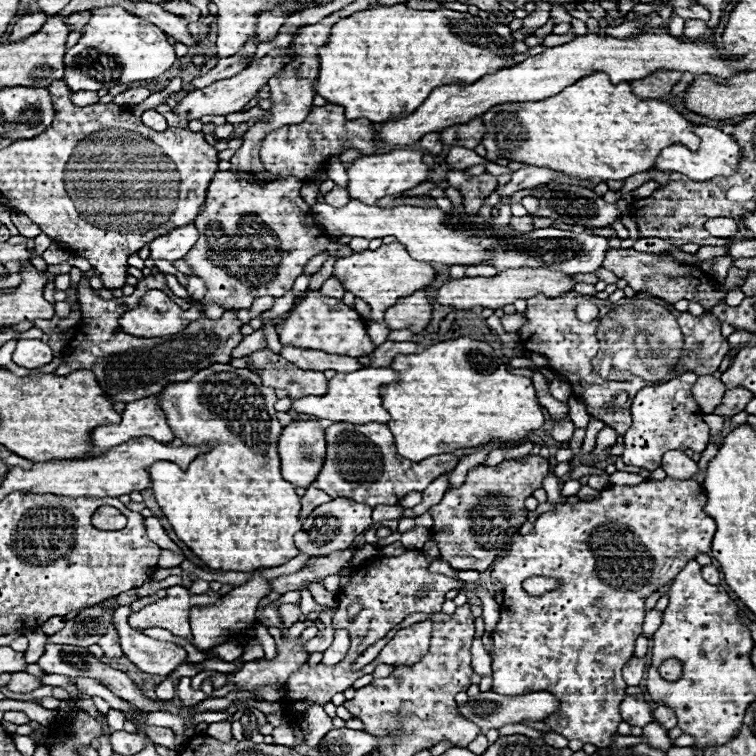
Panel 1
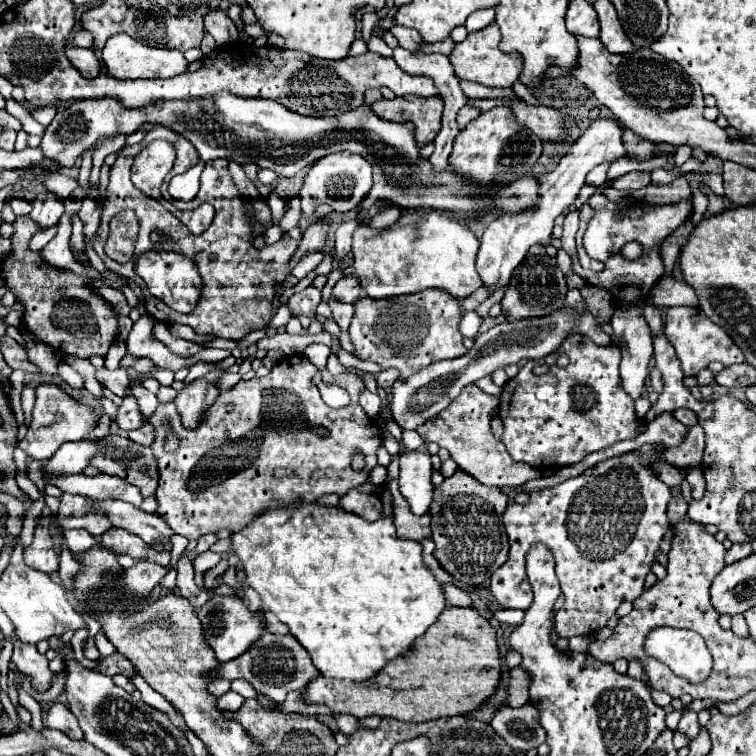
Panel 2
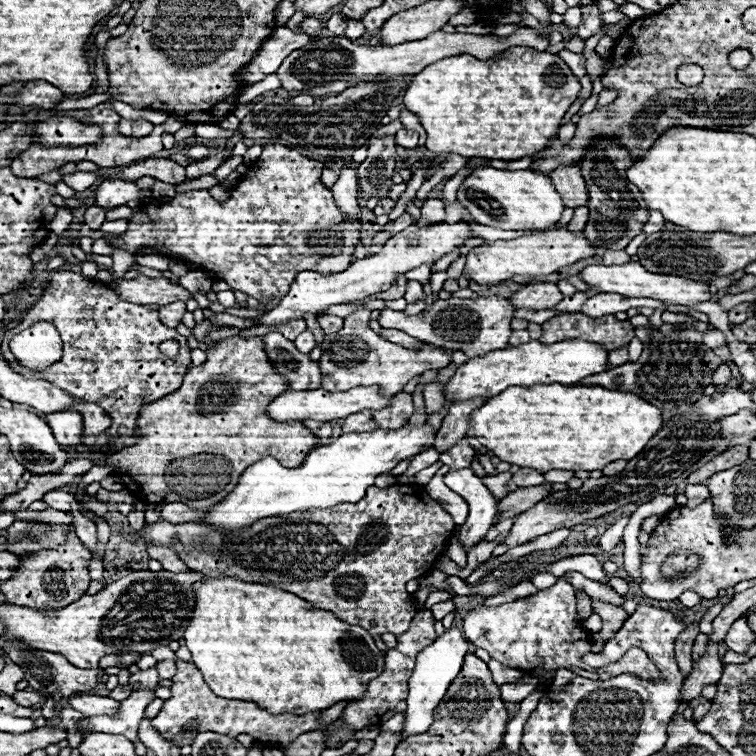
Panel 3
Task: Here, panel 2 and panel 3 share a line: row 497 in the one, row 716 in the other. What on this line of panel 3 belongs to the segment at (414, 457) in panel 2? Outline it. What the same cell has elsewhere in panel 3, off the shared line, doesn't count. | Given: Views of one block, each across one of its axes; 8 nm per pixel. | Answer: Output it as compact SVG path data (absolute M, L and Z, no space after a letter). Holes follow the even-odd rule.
M450 628L446 634L442 634L440 638L436 638L430 646L426 646L422 652L418 652L416 656L416 668L414 674L410 676L410 694L406 698L406 712L404 712L404 730L400 734L402 740L406 740L408 736L416 736L416 734L424 734L430 724L432 724L432 710L436 708L436 704L444 698L448 686L452 684L452 680L458 676L458 672L462 670L462 662L468 648L468 640L464 638L462 630Z

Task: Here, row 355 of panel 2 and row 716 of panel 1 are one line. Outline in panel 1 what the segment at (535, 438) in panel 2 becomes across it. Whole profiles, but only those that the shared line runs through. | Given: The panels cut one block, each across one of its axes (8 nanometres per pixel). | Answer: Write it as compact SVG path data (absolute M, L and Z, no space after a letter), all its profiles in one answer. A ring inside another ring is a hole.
M664 478L664 480L640 482L636 486L608 486L606 490L600 492L600 496L596 500L590 500L590 502L580 500L576 504L566 502L566 504L560 504L556 510L540 514L538 520L534 522L534 532L528 536L516 536L508 554L504 558L500 558L492 570L492 576L504 584L504 602L502 602L502 610L500 610L500 622L498 622L496 630L492 632L494 648L496 648L496 654L492 658L492 678L494 678L492 690L498 694L504 694L504 696L518 696L518 694L526 694L526 692L550 690L562 702L558 712L566 716L566 726L562 726L562 728L556 722L546 722L552 728L552 732L558 732L558 734L566 736L568 740L582 740L586 744L594 744L596 748L608 748L612 742L612 736L616 734L616 728L622 720L620 712L618 712L618 706L626 696L626 692L624 692L626 682L622 680L622 668L634 656L634 642L642 634L644 600L652 592L656 592L660 586L670 584L676 578L676 574L698 554L710 552L712 538L716 532L716 522L708 514L704 514L704 504L706 504L706 494L704 494L704 488L696 480ZM530 576L556 578L556 580L560 580L560 590L548 592L544 596L530 596L522 590L522 582Z

